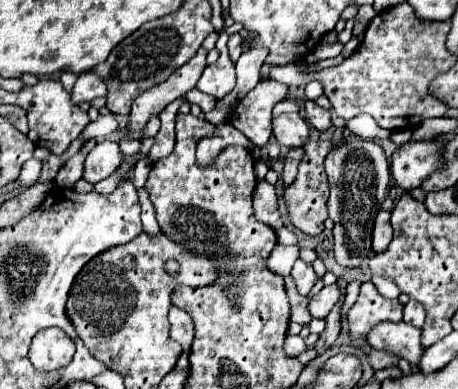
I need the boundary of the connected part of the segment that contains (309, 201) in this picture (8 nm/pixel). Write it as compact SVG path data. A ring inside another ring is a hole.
M329 140L319 142L307 142L305 144L305 156L299 164L299 174L291 186L285 188L285 200L289 206L289 218L295 228L303 230L309 236L317 236L323 232L323 222L327 220L327 198L329 198L329 184L323 170L323 160L329 152L331 144Z

